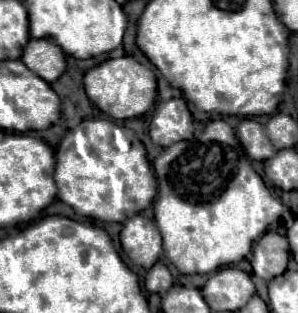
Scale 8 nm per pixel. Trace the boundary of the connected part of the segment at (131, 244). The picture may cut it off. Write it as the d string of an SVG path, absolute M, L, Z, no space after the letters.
M134 215L124 223L120 243L130 261L144 269L150 269L162 251L162 237L156 223L142 215Z

